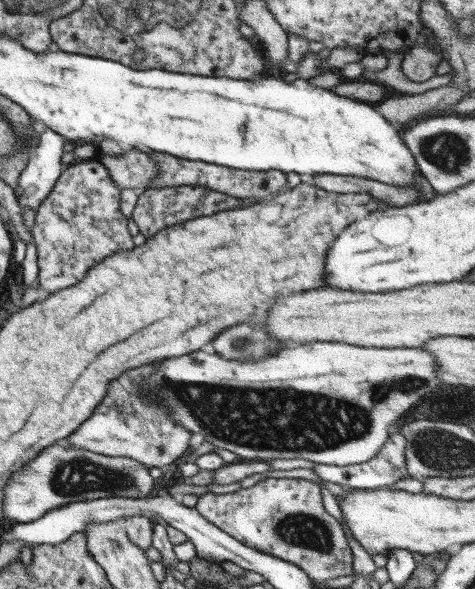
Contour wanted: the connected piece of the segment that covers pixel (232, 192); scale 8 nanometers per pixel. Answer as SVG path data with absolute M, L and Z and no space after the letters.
M149 152L150 156L158 165L158 174L155 176L149 188L159 189L175 186L202 186L213 191L234 198L266 198L266 196L278 195L286 187L286 173L273 169L270 171L240 171L230 167L223 167L217 164L210 164L202 160L186 160L170 154L162 154L161 152Z

